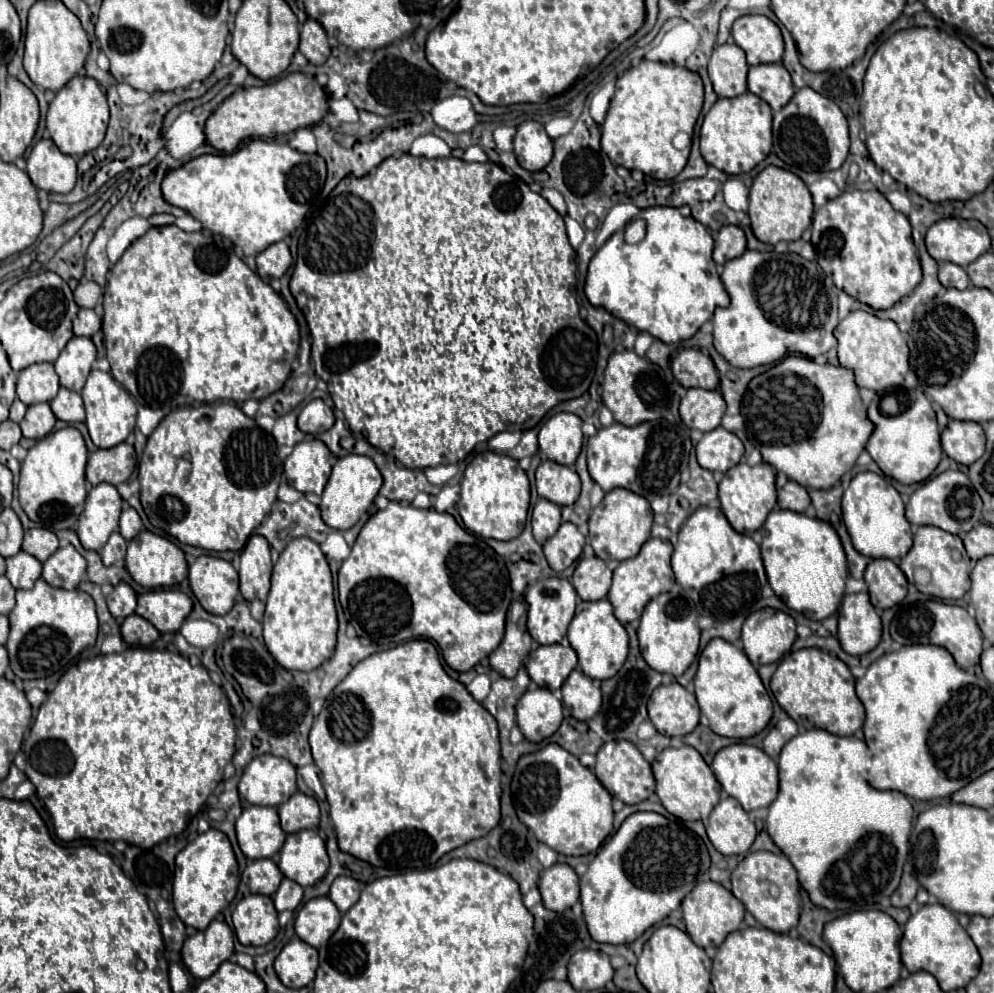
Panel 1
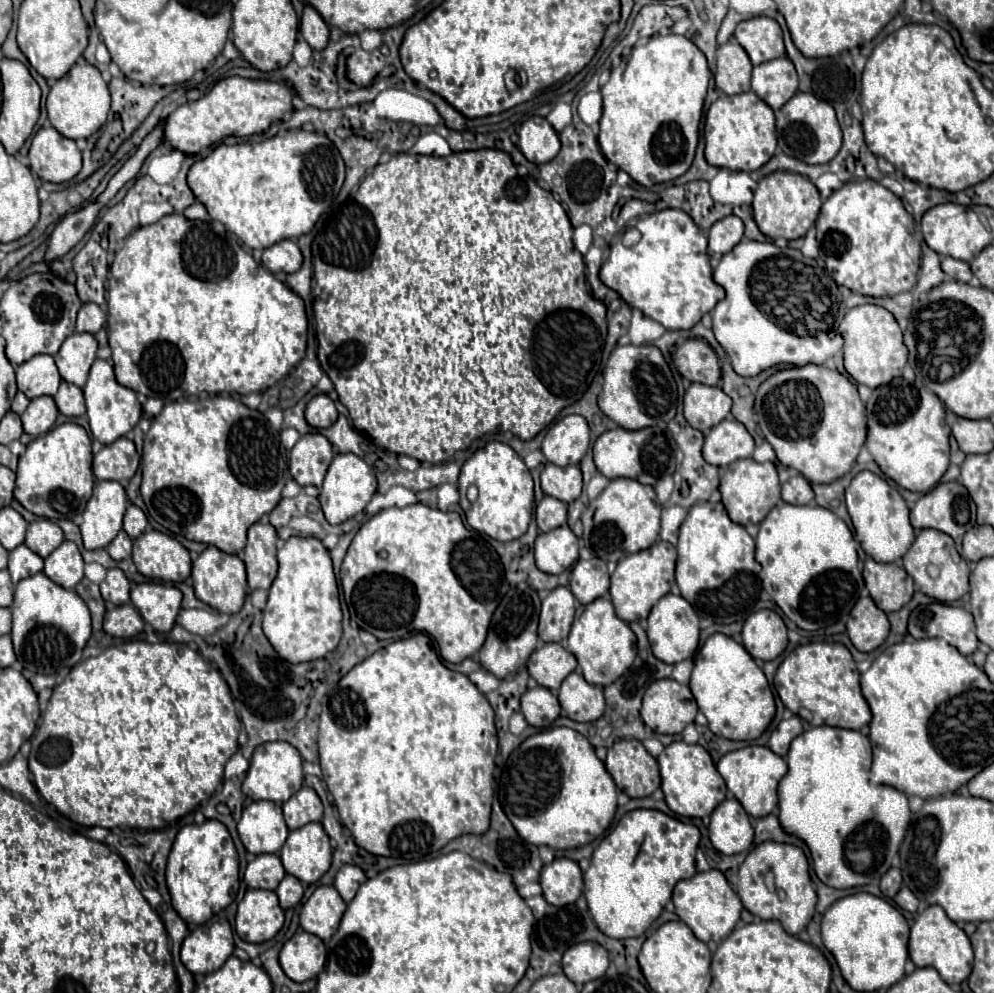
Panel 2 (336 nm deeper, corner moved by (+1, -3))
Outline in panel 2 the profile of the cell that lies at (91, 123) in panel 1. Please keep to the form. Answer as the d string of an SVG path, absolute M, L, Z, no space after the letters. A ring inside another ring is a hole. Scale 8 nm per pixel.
M80 59L50 89L48 99L46 99L46 111L48 111L48 119L50 119L52 127L60 135L64 135L72 141L88 139L90 135L94 135L106 123L106 117L108 117L108 111L110 111L108 85L106 85L106 81L102 79L102 75L96 67L92 67L90 63Z

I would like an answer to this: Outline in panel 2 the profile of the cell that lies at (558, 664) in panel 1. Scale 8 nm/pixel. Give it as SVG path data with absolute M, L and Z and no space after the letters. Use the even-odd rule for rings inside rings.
M544 643L528 659L528 673L546 689L560 689L562 681L578 667L574 655L560 643Z

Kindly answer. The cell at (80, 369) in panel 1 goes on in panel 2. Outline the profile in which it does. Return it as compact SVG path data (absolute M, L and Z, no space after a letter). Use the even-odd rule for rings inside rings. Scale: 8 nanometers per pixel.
M72 333L66 337L60 351L54 355L62 379L76 387L84 387L90 365L96 359L96 349L98 343L90 333Z

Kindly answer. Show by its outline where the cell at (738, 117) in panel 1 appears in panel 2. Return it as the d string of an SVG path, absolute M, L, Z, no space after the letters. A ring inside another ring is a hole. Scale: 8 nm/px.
M746 91L740 95L722 95L718 97L708 113L704 123L704 141L706 141L706 161L714 167L724 167L732 171L756 171L760 169L776 149L776 133L774 133L774 111L754 95L754 91Z

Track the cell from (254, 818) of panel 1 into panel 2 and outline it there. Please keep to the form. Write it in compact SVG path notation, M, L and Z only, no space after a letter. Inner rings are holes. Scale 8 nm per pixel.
M252 801L242 811L238 833L246 851L254 855L278 853L288 837L282 807L272 801Z

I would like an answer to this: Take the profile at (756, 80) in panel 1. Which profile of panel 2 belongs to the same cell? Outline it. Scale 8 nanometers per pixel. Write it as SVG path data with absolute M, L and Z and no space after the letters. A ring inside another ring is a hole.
M778 57L756 65L752 71L752 91L778 111L798 91L798 75L790 59Z

